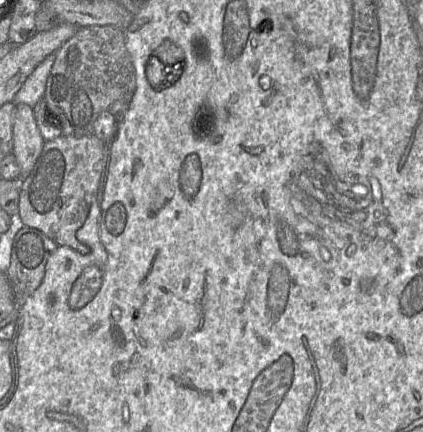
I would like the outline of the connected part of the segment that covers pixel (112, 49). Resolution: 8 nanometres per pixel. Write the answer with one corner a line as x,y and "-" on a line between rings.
89,26
78,29
57,51
49,77
46,82
44,100
51,113
53,123
61,126
65,136
82,137
94,134
94,123
103,113
109,112
115,118
129,107
136,89
134,66
125,45
125,32
115,26

